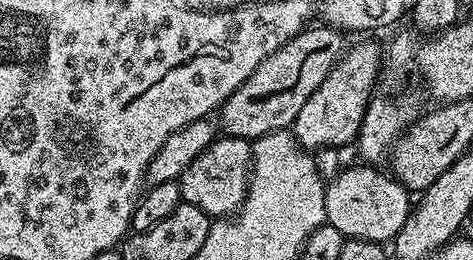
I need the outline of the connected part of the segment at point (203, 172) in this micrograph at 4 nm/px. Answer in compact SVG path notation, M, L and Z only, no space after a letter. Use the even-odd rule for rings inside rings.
M220 136L209 148L201 151L179 176L179 195L186 204L201 207L212 219L227 219L238 214L247 197L247 183L251 179L252 142L245 137Z

